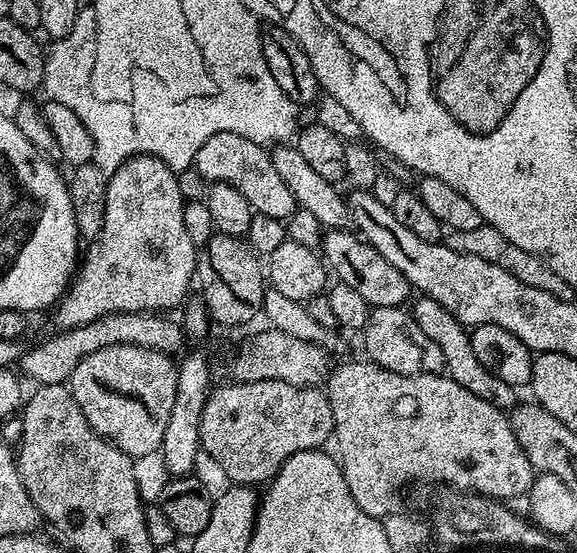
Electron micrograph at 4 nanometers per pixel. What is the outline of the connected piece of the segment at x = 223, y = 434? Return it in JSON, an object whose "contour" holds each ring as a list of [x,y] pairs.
{"contour":[[[261,380],[260,382],[232,381],[231,386],[212,389],[207,395],[207,403],[201,412],[199,445],[202,453],[219,461],[219,466],[231,477],[235,484],[270,483],[271,479],[297,452],[318,450],[323,441],[330,439],[335,432],[333,408],[326,393],[313,386],[294,386],[281,380]]]}

